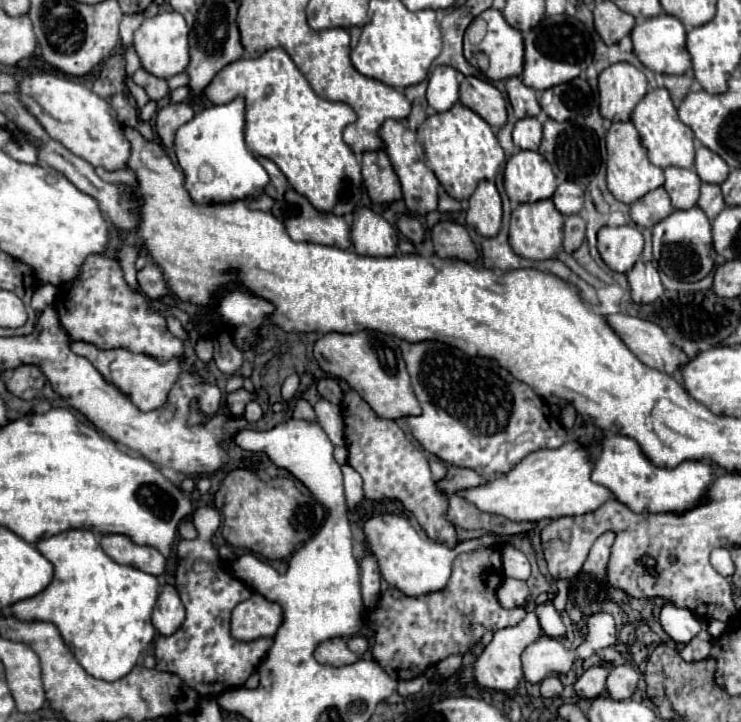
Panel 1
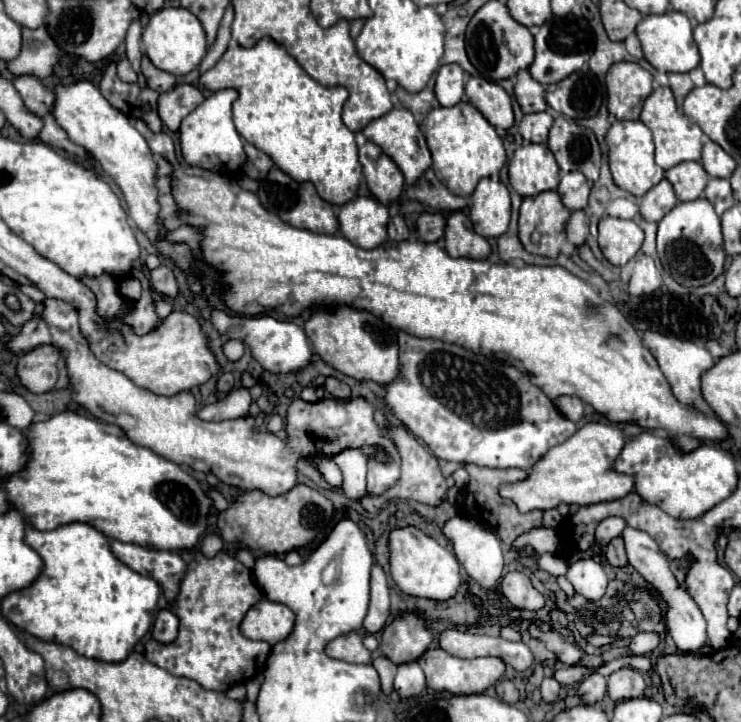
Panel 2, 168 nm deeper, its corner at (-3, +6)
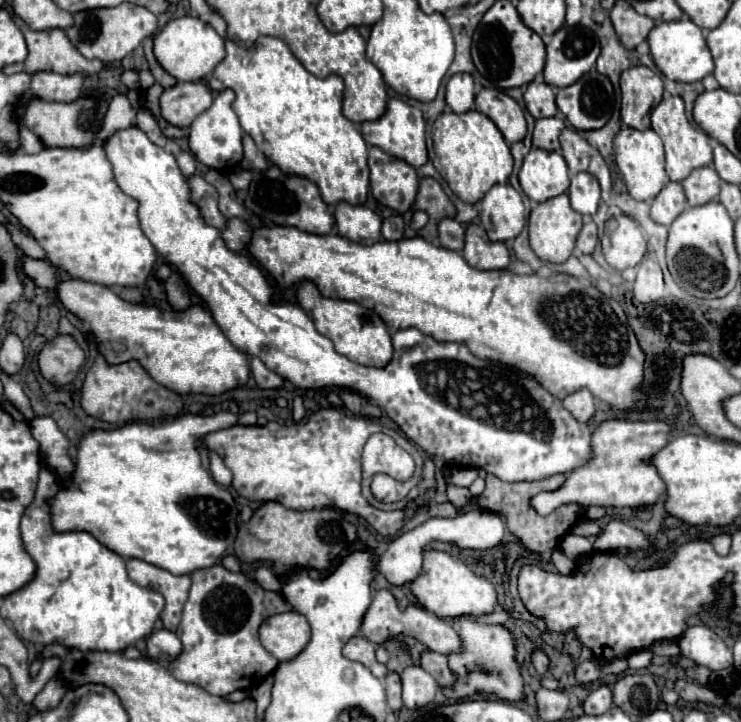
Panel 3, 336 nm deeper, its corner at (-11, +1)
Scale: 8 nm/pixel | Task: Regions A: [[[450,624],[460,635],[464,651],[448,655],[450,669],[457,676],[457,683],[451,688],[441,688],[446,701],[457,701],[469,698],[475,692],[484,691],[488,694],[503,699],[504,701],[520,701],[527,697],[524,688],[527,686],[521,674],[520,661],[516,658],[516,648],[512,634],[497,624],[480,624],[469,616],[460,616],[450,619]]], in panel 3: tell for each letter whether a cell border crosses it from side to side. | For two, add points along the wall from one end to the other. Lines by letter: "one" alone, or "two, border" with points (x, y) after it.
A: one

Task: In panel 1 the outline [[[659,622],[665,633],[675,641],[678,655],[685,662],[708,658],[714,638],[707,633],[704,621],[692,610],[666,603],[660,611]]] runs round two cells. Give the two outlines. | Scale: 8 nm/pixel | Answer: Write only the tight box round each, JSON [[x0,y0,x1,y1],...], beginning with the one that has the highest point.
[[659,603,705,646],[677,629,714,662]]

